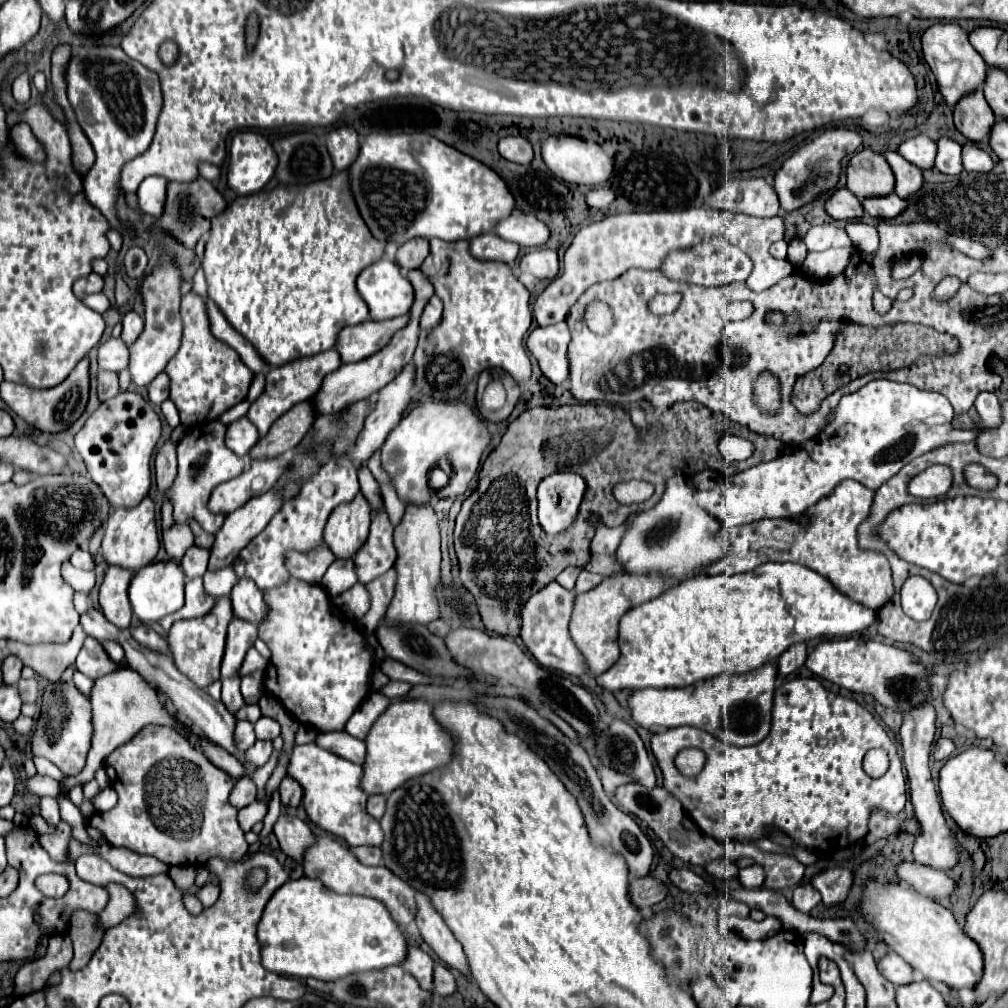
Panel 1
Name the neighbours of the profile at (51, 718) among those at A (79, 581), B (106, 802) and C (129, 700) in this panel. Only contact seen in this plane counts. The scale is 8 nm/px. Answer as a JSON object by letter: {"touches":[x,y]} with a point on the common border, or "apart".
{"A":"apart","B":"apart","C":{"touches":[92,736]}}

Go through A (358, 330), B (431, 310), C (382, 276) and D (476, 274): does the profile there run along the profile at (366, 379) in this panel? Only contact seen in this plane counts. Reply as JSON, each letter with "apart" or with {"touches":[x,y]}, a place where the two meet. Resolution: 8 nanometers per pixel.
{"A":{"touches":[380,348]},"B":{"touches":[422,312]},"C":{"touches":[413,292]},"D":{"touches":[427,280]}}

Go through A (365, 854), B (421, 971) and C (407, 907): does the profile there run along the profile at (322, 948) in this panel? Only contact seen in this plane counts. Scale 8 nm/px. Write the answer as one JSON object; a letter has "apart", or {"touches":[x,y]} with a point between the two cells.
{"A":"apart","B":{"touches":[407,954]},"C":{"touches":[357,894]}}

